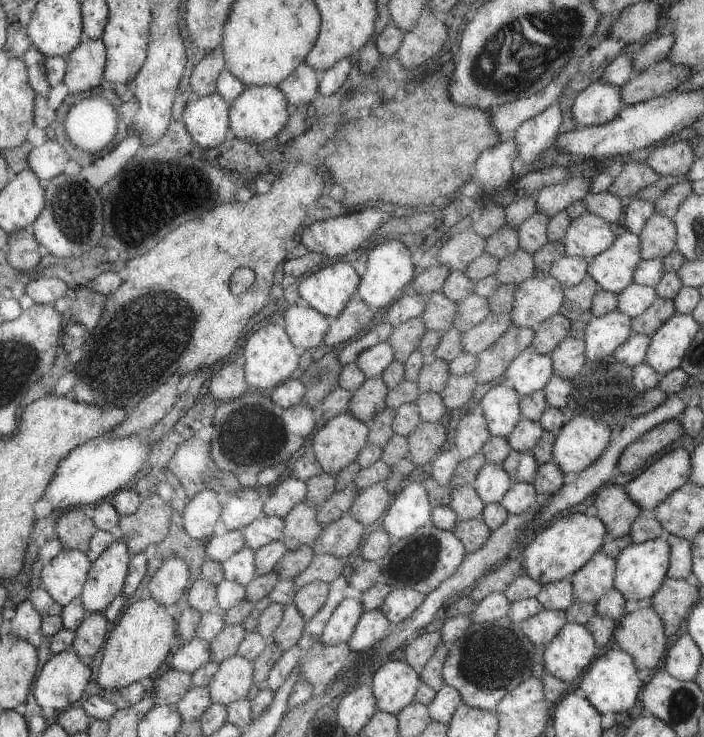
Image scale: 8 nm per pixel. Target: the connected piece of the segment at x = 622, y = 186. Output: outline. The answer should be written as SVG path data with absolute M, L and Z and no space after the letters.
M630 158L624 163L619 174L613 178L606 191L621 200L626 200L658 178L658 174L647 165L639 164L637 160Z

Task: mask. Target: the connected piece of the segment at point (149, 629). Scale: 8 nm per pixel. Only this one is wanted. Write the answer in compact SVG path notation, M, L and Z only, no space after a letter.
M150 597L128 604L124 611L121 611L118 619L110 625L103 643L101 662L95 679L99 688L121 689L132 682L145 683L164 668L170 656L174 633L173 617L165 612L164 607L165 605Z

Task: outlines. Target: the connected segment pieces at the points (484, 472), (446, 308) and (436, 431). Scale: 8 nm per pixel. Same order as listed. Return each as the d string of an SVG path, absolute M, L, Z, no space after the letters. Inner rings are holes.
M485 463L477 471L471 485L484 503L498 503L513 483L501 465Z
M440 290L426 296L426 301L419 317L425 331L443 334L452 327L456 313L456 303L451 302Z
M420 421L415 430L406 436L408 440L406 457L417 467L428 462L435 453L446 447L446 429L444 421L434 423Z

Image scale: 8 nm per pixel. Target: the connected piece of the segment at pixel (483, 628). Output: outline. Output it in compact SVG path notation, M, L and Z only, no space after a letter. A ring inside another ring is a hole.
M506 616L486 623L472 622L448 648L442 664L443 682L458 690L461 703L474 709L493 711L504 694L534 675L531 672L532 649L533 645L518 623L511 622Z

